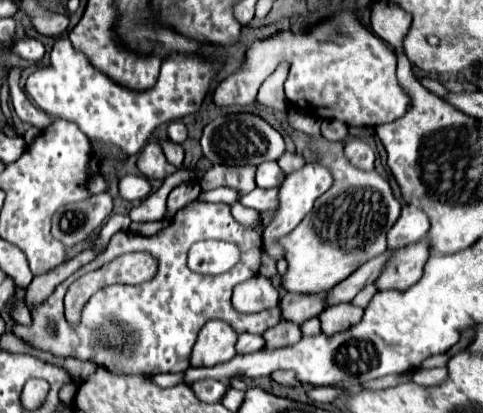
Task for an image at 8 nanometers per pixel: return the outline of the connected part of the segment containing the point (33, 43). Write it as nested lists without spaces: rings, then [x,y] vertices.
[[[38,38],[18,40],[12,48],[24,60],[42,60],[42,56],[44,56],[44,44]]]

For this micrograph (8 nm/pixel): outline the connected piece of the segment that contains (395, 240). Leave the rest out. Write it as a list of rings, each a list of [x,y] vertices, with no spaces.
[[[406,204],[402,208],[400,218],[388,232],[388,248],[396,250],[396,248],[402,248],[406,244],[420,240],[428,234],[428,228],[430,228],[428,216],[424,212],[420,212],[420,208]]]

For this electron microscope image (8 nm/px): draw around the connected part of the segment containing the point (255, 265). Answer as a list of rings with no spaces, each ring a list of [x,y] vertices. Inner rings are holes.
[[[190,202],[182,208],[172,222],[156,236],[138,236],[132,232],[118,232],[112,236],[108,248],[90,264],[82,266],[68,280],[64,280],[52,296],[32,312],[30,326],[14,326],[14,334],[30,342],[32,346],[48,350],[54,356],[72,356],[80,360],[106,366],[112,372],[122,374],[162,374],[162,372],[186,372],[190,368],[190,354],[200,328],[212,320],[226,320],[238,334],[256,332],[264,334],[268,328],[280,322],[280,310],[264,310],[260,314],[236,314],[230,304],[230,296],[236,284],[258,276],[262,266],[262,230],[264,226],[244,226],[234,220],[228,204]],[[198,240],[226,240],[234,242],[242,250],[240,262],[226,274],[204,276],[186,266],[186,254]],[[144,250],[158,260],[158,274],[154,280],[138,286],[106,286],[96,292],[82,310],[82,320],[76,328],[70,328],[64,318],[62,298],[72,280],[82,274],[100,268],[102,264],[118,258],[120,254]]]

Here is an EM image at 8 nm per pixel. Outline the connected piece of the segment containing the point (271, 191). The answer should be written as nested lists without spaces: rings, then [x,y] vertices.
[[[254,188],[252,192],[248,192],[246,196],[240,198],[240,204],[254,208],[258,212],[266,212],[266,210],[276,210],[278,204],[278,188]]]

